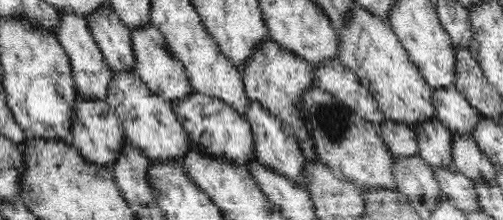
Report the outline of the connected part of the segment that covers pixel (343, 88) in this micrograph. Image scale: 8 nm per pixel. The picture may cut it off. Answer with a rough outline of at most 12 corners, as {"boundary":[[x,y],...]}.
{"boundary":[[340,62],[314,66],[316,86],[376,128],[387,120],[358,75]]}

